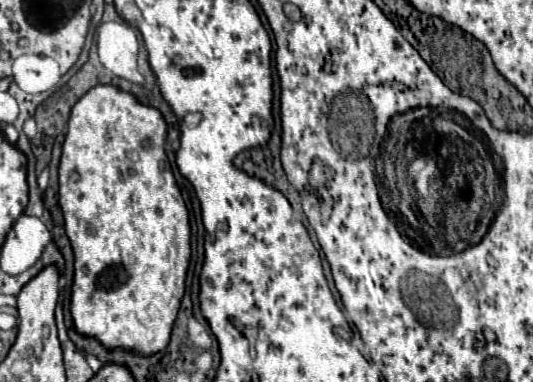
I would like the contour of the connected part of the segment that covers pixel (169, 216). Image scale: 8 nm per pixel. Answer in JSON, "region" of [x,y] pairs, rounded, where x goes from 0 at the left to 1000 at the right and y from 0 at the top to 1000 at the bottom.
{"region":[[[184,220],[169,230],[135,283],[131,314],[128,314],[128,346],[124,366],[116,377],[116,440],[113,440],[113,476],[116,476],[116,529],[113,545],[120,555],[124,581],[124,613],[131,623],[135,654],[139,654],[139,743],[135,743],[135,832],[139,859],[150,874],[176,880],[188,901],[199,911],[236,911],[251,916],[259,927],[281,932],[289,921],[300,921],[311,911],[319,890],[319,864],[330,838],[338,785],[345,775],[345,738],[349,738],[349,707],[356,686],[356,581],[353,581],[353,545],[345,534],[345,518],[338,508],[338,492],[330,482],[319,419],[308,393],[311,366],[311,314],[304,293],[281,272],[263,267],[251,246],[218,230],[210,220]]]}

